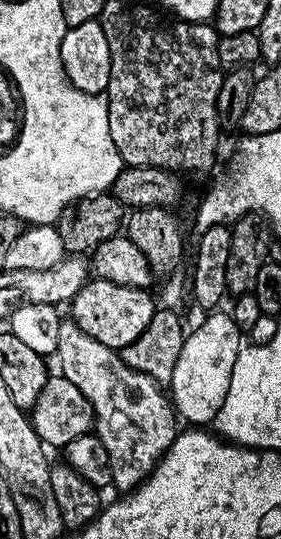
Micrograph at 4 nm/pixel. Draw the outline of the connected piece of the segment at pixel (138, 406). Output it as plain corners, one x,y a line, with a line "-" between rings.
70,320
60,321
61,333
57,336
57,348
55,354
59,358
58,373
69,384
77,384
89,400
89,404
95,413
95,425
93,432
105,444
105,452
109,452
109,468
111,469
111,486
119,489
119,492
130,492
136,486
147,479
151,471
156,469
157,463
163,453
173,444
177,436
175,422
177,423
177,411
164,387
153,381
145,372
137,372
125,364
122,353
118,350
105,348
105,344
97,344
93,336
85,336
81,328

